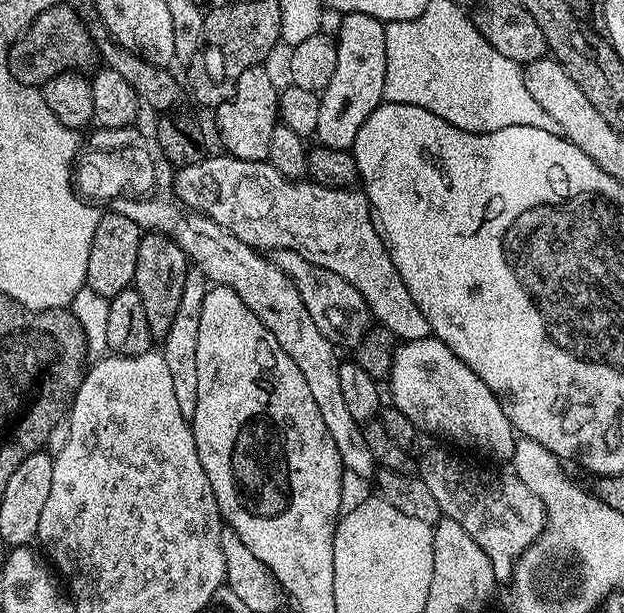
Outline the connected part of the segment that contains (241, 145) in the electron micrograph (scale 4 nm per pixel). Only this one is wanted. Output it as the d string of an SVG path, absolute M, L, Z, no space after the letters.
M263 64L250 67L246 72L242 72L242 76L238 77L237 87L234 88L234 94L230 96L225 103L221 104L214 110L214 116L216 116L216 126L220 129L220 142L225 146L227 153L231 157L237 158L238 160L250 160L251 162L262 162L267 159L268 153L270 152L270 135L274 132L274 128L278 125L278 119L280 116L280 90L276 89L273 81L269 79L269 74L266 72L266 68Z

